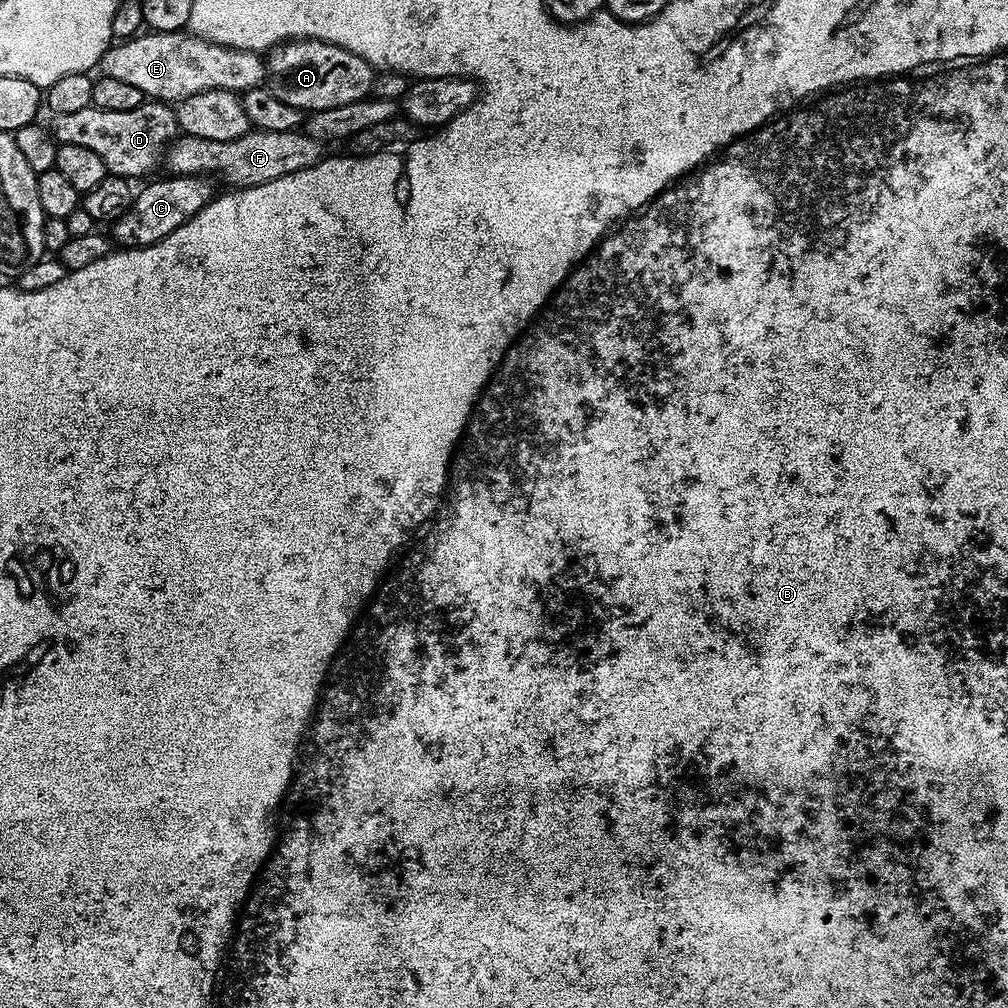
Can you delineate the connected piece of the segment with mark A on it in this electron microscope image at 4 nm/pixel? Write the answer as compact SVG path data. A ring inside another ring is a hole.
M292 38L270 52L271 92L282 98L282 102L308 114L363 100L371 93L373 83L372 65L358 54L337 44L330 44L327 40Z

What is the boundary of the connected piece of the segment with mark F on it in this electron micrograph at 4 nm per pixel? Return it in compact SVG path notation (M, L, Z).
M249 130L249 132L242 138L234 138L230 142L210 142L206 138L194 138L193 136L181 135L179 138L172 141L167 153L166 153L166 164L169 164L171 175L173 176L203 176L205 178L217 178L221 176L222 179L228 183L228 186L235 186L237 189L249 188L250 186L258 186L262 182L274 182L274 178L282 178L286 174L298 174L300 170L306 170L325 159L326 156L325 145L321 144L320 141L314 140L307 136L307 133L302 130L295 132L261 132L259 130Z

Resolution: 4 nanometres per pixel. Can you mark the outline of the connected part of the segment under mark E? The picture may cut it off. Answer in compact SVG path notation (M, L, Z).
M145 31L131 40L116 42L105 52L98 65L99 71L110 78L119 78L122 82L142 90L145 98L156 102L179 102L190 98L190 94L198 94L206 90L226 90L243 94L252 88L259 88L266 80L266 60L261 53L247 52L237 48L227 48L221 44L212 44L201 36L193 36L191 32L154 32Z

